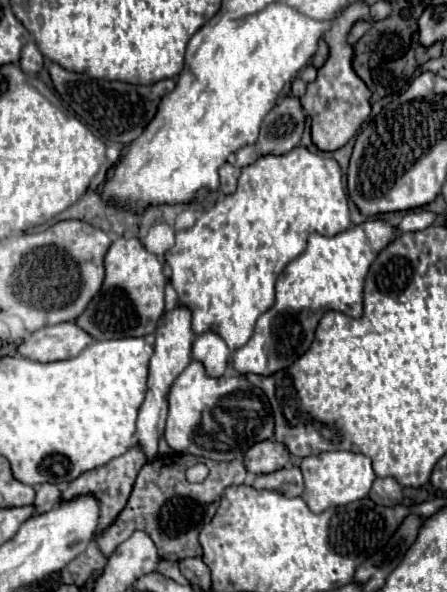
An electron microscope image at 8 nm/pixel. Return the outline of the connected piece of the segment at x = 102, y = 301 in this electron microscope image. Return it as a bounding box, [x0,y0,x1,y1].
[74,237,166,341]

